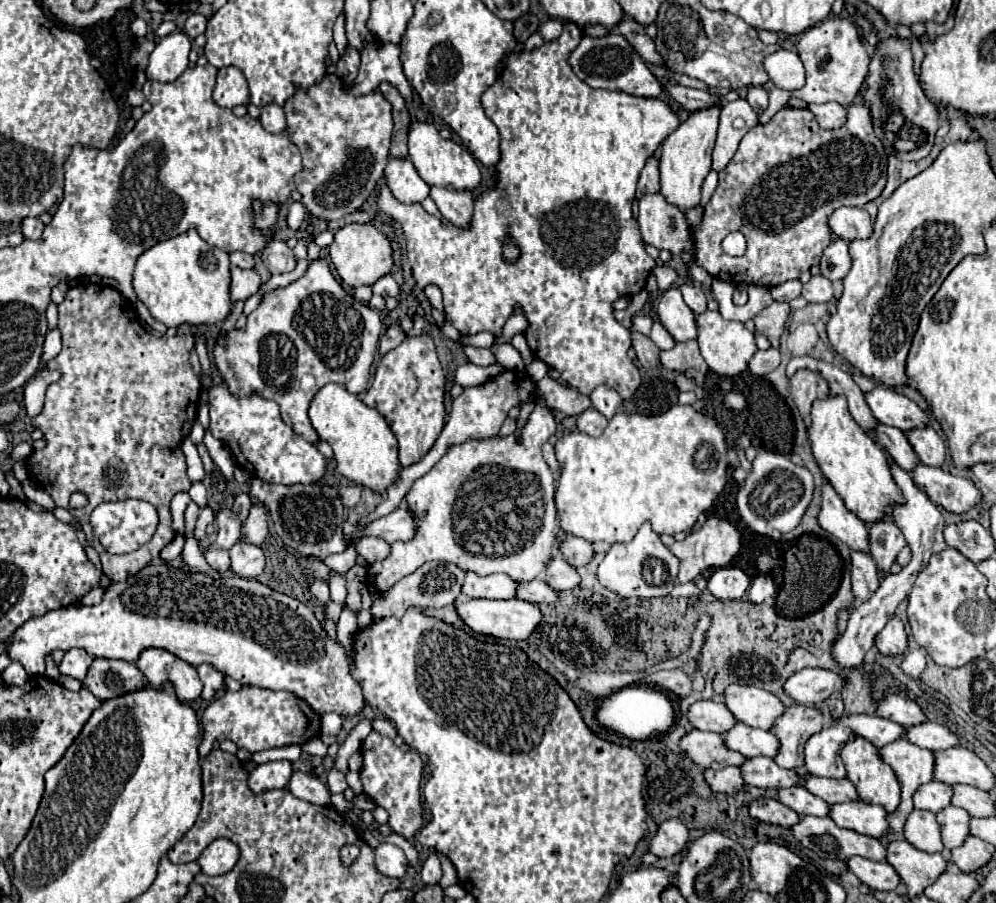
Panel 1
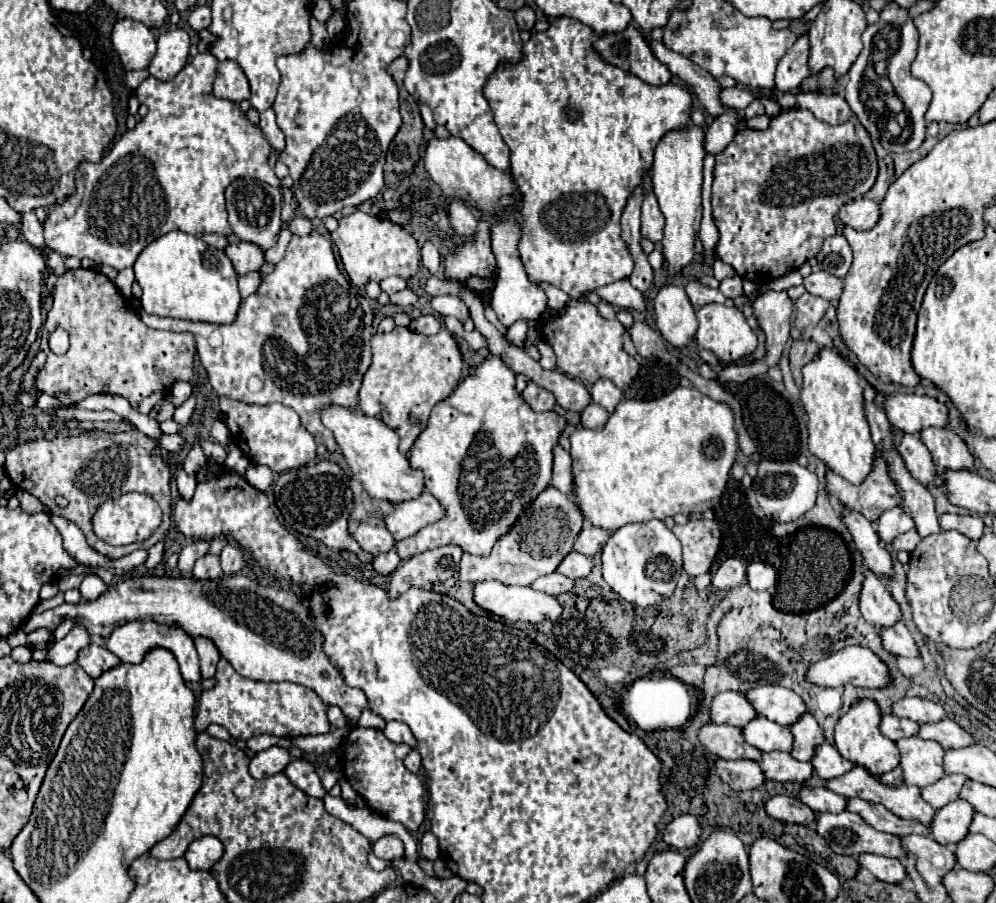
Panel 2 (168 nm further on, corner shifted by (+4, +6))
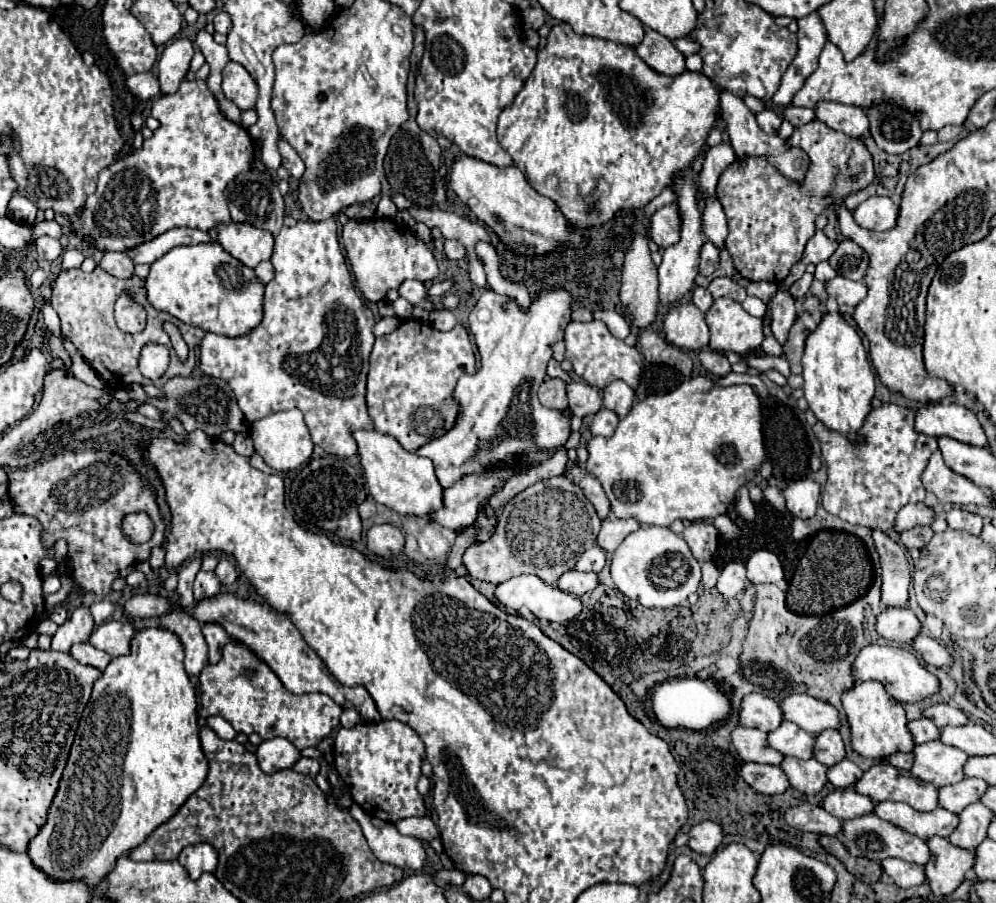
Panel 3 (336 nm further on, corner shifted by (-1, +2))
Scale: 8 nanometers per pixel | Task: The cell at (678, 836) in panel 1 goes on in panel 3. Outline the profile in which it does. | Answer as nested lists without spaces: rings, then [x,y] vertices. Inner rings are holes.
[[[715,821],[697,823],[689,831],[689,843],[687,845],[701,855],[713,855],[721,843],[723,843],[723,829]]]

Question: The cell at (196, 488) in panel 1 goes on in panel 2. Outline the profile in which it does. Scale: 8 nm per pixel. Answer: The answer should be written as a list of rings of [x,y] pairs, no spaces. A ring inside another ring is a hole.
[[[194,443],[192,449],[190,449],[190,453],[188,453],[188,457],[184,459],[182,467],[184,467],[184,471],[186,471],[190,477],[196,477],[196,473],[198,473],[200,467],[204,467],[204,465],[206,465],[206,457],[204,457],[204,453],[202,453],[202,449],[200,449],[200,443]]]

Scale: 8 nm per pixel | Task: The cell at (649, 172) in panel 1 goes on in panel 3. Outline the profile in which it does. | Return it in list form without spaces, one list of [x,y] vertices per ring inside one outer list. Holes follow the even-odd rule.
[[[637,235],[637,237],[633,237],[631,247],[629,247],[629,253],[625,255],[623,283],[621,283],[621,293],[619,293],[623,315],[627,317],[627,321],[629,321],[633,327],[645,329],[645,327],[653,325],[655,313],[657,313],[657,299],[659,299],[657,287],[659,287],[657,267],[655,267],[653,261],[651,261],[649,247],[647,247],[647,237],[645,237],[645,235]]]

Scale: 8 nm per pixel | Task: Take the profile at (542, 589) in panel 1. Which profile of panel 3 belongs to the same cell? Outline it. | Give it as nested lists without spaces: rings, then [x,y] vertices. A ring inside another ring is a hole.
[[[567,571],[565,575],[559,577],[559,583],[557,583],[557,587],[559,587],[561,591],[569,591],[569,593],[573,593],[573,595],[589,593],[589,591],[593,591],[597,585],[599,585],[599,579],[597,579],[597,573],[593,573],[593,571],[589,571],[589,573]]]

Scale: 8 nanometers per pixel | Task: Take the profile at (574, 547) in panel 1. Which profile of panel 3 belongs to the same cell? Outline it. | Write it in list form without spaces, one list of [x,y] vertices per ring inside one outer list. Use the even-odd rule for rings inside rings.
[[[609,515],[603,521],[603,525],[601,525],[601,531],[599,531],[599,537],[597,537],[597,545],[611,555],[623,543],[623,539],[629,533],[637,531],[639,527],[641,525],[639,525],[639,521],[635,517],[631,517],[631,519],[617,519],[617,517]]]

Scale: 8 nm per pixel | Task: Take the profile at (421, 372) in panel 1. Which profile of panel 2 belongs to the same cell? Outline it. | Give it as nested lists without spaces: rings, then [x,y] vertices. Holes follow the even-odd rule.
[[[396,327],[390,333],[376,333],[372,337],[372,365],[366,371],[362,387],[360,387],[360,395],[358,395],[360,407],[358,409],[364,415],[380,417],[388,427],[392,427],[400,435],[400,451],[408,453],[416,437],[420,435],[420,431],[426,427],[434,405],[438,401],[444,401],[454,391],[460,377],[462,377],[462,355],[452,335],[446,329],[430,337],[412,333],[408,327]]]

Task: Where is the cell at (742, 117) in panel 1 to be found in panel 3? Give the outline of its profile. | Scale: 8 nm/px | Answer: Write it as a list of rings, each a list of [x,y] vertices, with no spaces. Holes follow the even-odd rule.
[[[721,143],[717,147],[709,147],[705,153],[705,163],[703,169],[699,173],[697,179],[697,187],[699,187],[699,207],[703,207],[705,199],[715,197],[715,189],[717,189],[717,181],[721,177],[721,173],[735,161],[735,151],[729,143]]]

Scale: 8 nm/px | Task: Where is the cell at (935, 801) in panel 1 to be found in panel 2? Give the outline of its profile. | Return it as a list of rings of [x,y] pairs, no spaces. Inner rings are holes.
[[[944,775],[936,783],[920,789],[920,795],[934,809],[940,809],[946,803],[958,799],[958,793],[960,793],[960,787],[964,785],[964,781],[966,781],[964,775]]]

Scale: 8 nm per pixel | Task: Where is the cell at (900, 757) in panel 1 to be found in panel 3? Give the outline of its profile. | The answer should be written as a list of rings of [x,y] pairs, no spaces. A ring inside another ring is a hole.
[[[929,741],[923,745],[915,745],[915,763],[911,773],[935,787],[945,787],[959,783],[965,773],[963,765],[967,763],[969,755],[957,747],[945,745],[941,741]]]

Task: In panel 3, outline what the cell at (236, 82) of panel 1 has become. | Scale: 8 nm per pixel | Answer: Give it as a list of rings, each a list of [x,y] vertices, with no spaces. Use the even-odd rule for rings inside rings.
[[[229,61],[223,67],[223,93],[241,111],[247,111],[255,107],[255,101],[259,97],[259,87],[241,63]]]

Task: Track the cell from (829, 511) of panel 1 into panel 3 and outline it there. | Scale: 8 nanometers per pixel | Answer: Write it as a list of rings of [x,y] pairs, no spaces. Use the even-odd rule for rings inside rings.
[[[873,531],[873,539],[881,559],[881,577],[883,577],[883,605],[885,607],[907,607],[909,603],[909,561],[903,551],[891,537],[883,531]]]

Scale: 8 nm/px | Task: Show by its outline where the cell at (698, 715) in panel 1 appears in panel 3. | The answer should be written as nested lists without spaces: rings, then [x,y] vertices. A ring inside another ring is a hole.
[[[753,693],[743,699],[739,721],[745,727],[755,727],[765,733],[771,733],[781,725],[783,711],[775,699],[761,693]]]

